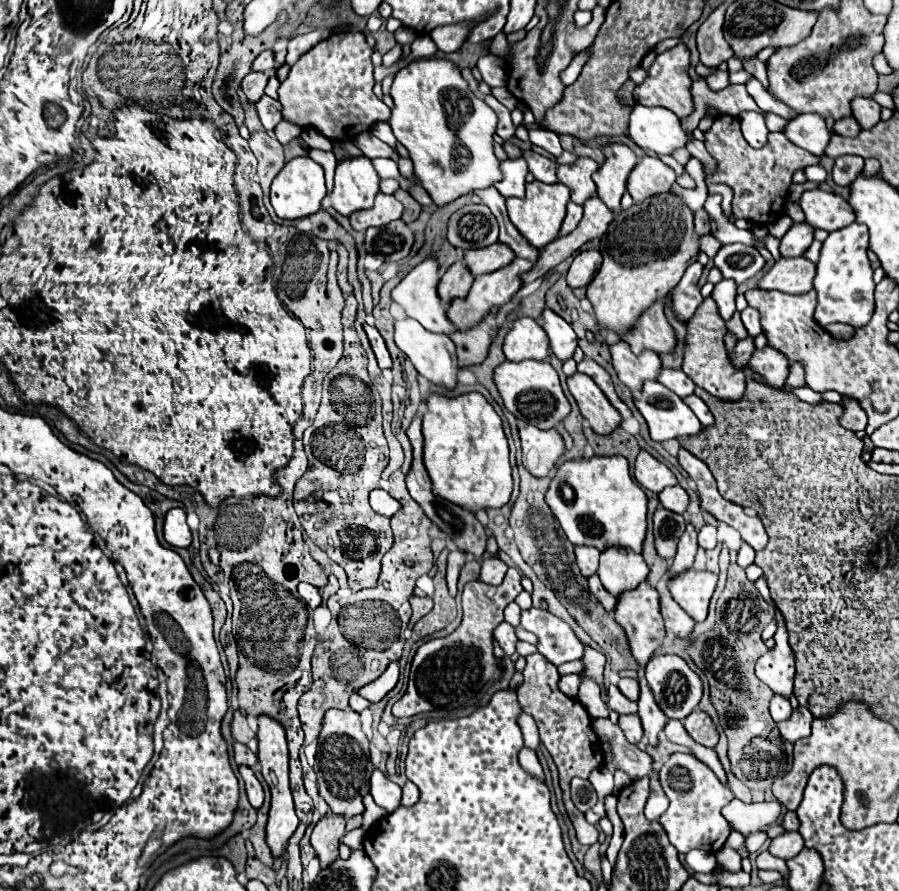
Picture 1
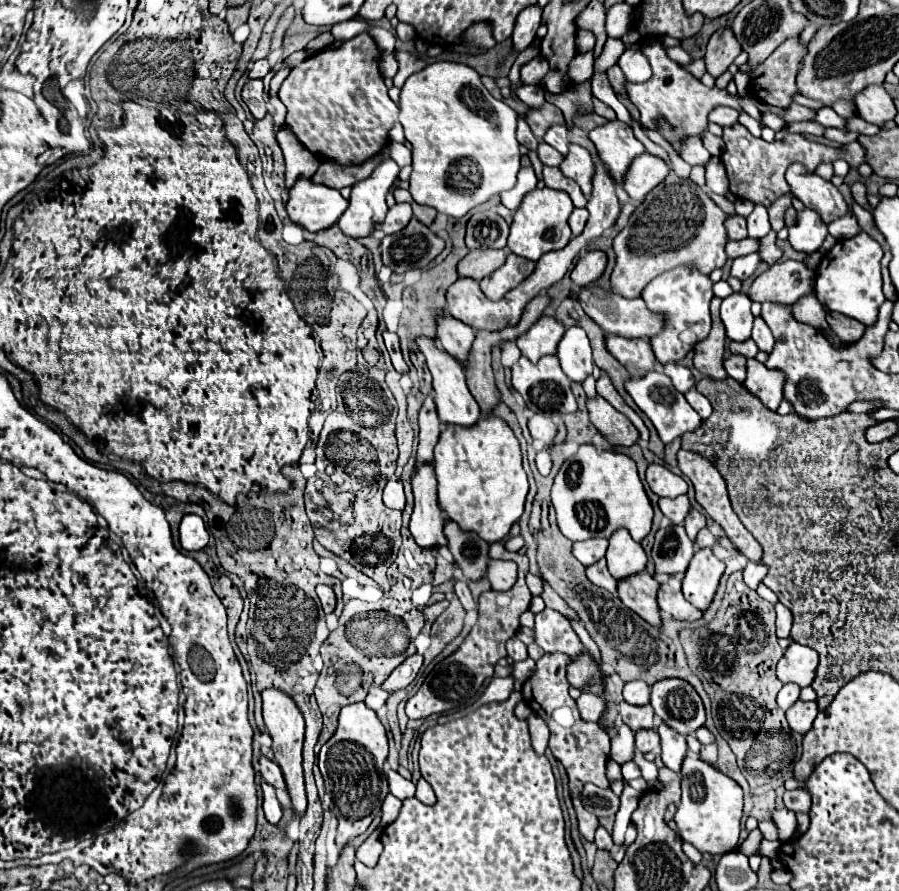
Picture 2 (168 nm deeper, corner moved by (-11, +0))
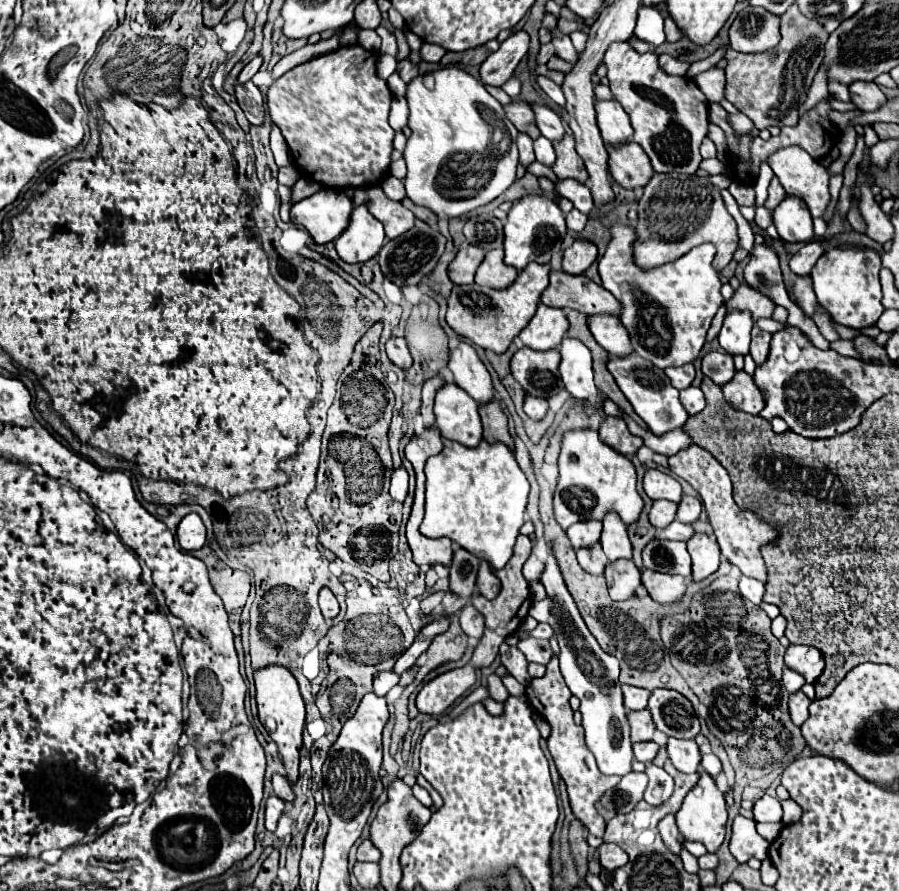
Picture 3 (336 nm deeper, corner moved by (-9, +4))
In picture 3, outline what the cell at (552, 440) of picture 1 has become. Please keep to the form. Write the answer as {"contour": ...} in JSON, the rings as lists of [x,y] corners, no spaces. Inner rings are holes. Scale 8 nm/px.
{"contour":[[[526,396],[526,402],[524,402],[524,412],[528,418],[532,420],[542,420],[546,416],[546,410],[548,410],[548,402],[542,400],[542,398],[534,398],[534,396]]]}

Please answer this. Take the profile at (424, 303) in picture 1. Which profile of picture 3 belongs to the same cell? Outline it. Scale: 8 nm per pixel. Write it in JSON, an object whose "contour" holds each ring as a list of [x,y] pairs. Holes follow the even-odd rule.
{"contour":[[[460,338],[456,348],[450,350],[448,368],[454,374],[454,382],[460,388],[464,388],[476,402],[482,404],[492,398],[494,390],[490,374],[482,364],[482,360],[478,358],[474,346],[468,344],[464,338]]]}

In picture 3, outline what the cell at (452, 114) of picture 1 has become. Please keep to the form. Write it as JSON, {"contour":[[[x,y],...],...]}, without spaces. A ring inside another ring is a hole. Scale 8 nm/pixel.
{"contour":[[[446,66],[436,70],[436,86],[428,90],[422,84],[422,78],[416,76],[406,88],[408,100],[408,128],[412,136],[408,138],[404,160],[408,166],[408,174],[404,178],[408,198],[418,204],[430,208],[438,216],[456,218],[478,206],[484,206],[498,198],[514,180],[516,180],[516,164],[518,164],[518,130],[508,120],[502,104],[488,94],[484,84],[470,76],[466,70],[456,66]]]}

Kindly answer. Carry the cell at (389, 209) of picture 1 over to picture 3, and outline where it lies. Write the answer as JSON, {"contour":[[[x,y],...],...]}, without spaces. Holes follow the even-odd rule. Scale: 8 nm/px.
{"contour":[[[380,186],[358,188],[354,192],[354,204],[360,204],[360,202],[368,204],[370,214],[384,224],[388,238],[396,238],[414,226],[414,214],[408,208],[404,208],[400,202],[386,198]]]}

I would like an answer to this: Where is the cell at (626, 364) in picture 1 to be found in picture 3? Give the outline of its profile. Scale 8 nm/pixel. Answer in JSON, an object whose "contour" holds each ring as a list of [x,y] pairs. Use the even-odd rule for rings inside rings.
{"contour":[[[588,316],[588,326],[596,342],[610,352],[610,356],[626,356],[634,352],[632,340],[618,316]]]}

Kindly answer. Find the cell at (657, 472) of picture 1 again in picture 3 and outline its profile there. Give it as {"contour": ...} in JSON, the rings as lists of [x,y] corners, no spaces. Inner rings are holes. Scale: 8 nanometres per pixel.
{"contour":[[[650,468],[644,474],[644,492],[652,498],[652,500],[672,500],[678,502],[682,498],[682,486],[668,474]]]}

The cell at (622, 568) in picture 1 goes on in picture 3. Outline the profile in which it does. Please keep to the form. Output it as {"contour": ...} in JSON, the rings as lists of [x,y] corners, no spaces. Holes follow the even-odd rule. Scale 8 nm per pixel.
{"contour":[[[606,514],[606,520],[602,522],[604,530],[602,530],[602,538],[600,544],[608,556],[610,562],[616,562],[620,558],[632,558],[632,542],[628,538],[628,530],[626,524],[620,520],[618,514]]]}

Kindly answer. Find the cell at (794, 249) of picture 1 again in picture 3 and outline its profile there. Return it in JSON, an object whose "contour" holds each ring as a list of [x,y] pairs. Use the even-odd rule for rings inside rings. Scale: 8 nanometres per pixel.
{"contour":[[[786,196],[774,210],[774,226],[786,242],[812,242],[814,226],[806,204],[796,196]]]}

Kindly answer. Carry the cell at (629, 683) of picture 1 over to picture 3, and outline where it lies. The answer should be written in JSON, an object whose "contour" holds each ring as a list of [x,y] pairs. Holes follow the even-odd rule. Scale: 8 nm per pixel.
{"contour":[[[622,684],[622,694],[624,694],[624,706],[628,710],[644,710],[648,706],[650,690],[646,690],[646,688]]]}

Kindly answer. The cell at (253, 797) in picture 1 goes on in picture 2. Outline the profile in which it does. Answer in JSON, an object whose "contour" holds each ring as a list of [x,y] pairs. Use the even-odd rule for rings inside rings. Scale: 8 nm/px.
{"contour":[[[262,782],[262,792],[264,792],[264,804],[262,804],[264,816],[266,816],[266,820],[270,824],[276,826],[280,822],[280,818],[282,818],[282,808],[280,808],[280,802],[276,798],[276,790],[270,784]]]}

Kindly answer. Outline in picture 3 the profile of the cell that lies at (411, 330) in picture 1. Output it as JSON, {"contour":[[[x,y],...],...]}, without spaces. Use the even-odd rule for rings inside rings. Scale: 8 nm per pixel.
{"contour":[[[444,382],[436,392],[434,402],[436,428],[448,440],[456,440],[464,446],[478,446],[482,440],[482,424],[478,416],[476,400],[458,388],[456,382]]]}

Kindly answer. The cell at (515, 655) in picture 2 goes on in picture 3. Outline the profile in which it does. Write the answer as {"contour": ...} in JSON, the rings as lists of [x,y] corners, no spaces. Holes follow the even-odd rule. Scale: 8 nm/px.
{"contour":[[[502,644],[500,646],[500,658],[502,664],[508,668],[508,672],[520,682],[520,684],[528,684],[530,682],[530,674],[528,674],[528,660],[526,656],[522,656],[522,652],[516,646],[510,644]]]}

